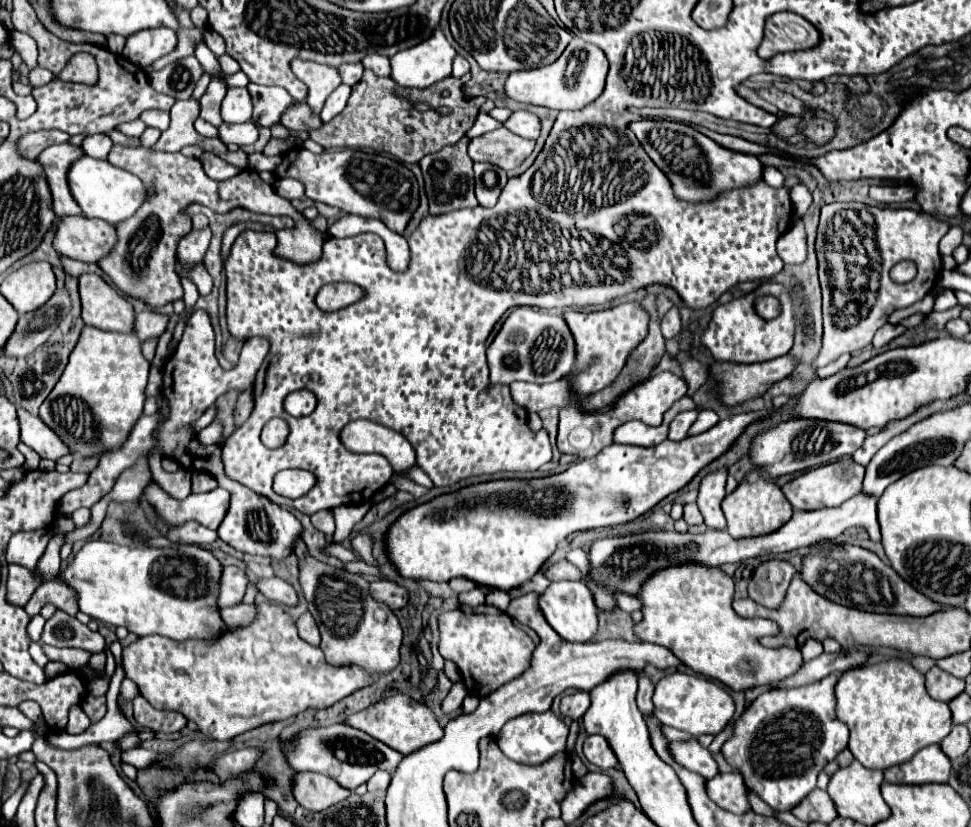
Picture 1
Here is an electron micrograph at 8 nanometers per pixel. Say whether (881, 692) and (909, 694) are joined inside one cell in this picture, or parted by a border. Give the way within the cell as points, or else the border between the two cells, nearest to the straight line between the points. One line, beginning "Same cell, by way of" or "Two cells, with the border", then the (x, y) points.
Same cell, by way of (908, 697)

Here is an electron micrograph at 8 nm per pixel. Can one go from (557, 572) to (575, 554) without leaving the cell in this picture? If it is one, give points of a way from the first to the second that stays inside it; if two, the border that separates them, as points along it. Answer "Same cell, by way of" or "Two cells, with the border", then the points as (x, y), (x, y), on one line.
Two cells, with the border (567, 559), (586, 577)

